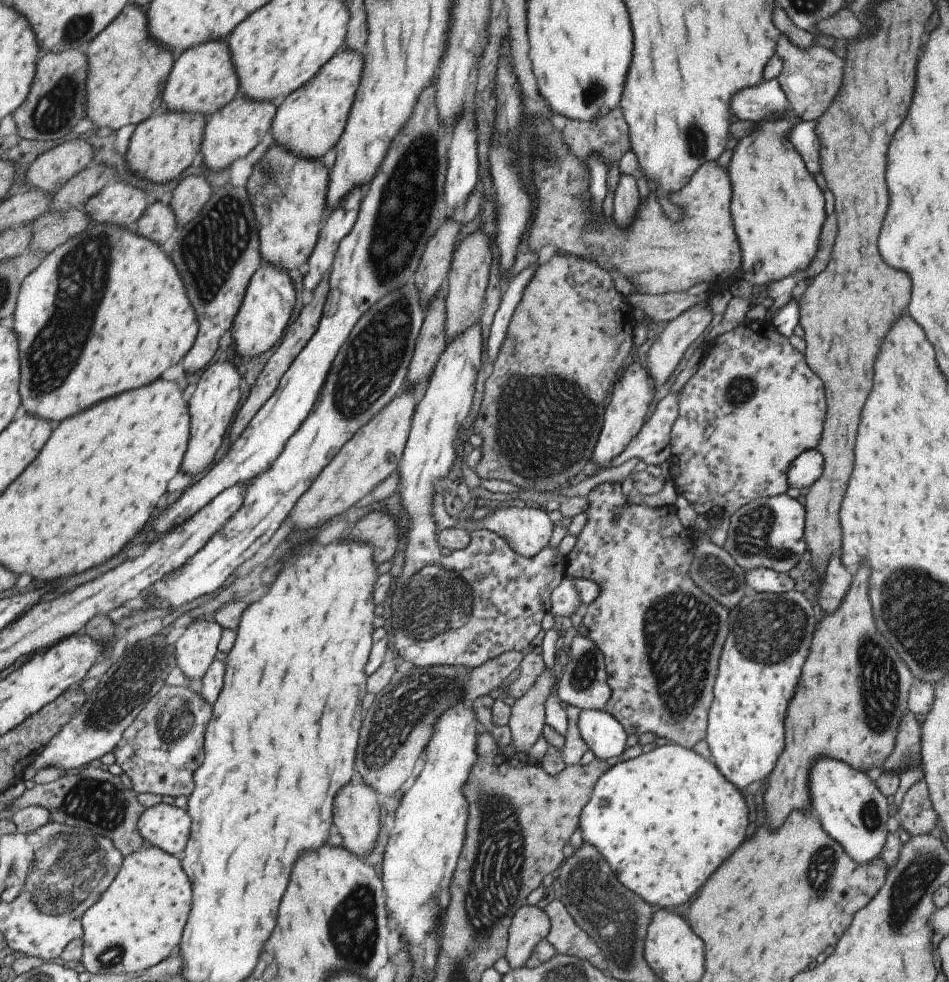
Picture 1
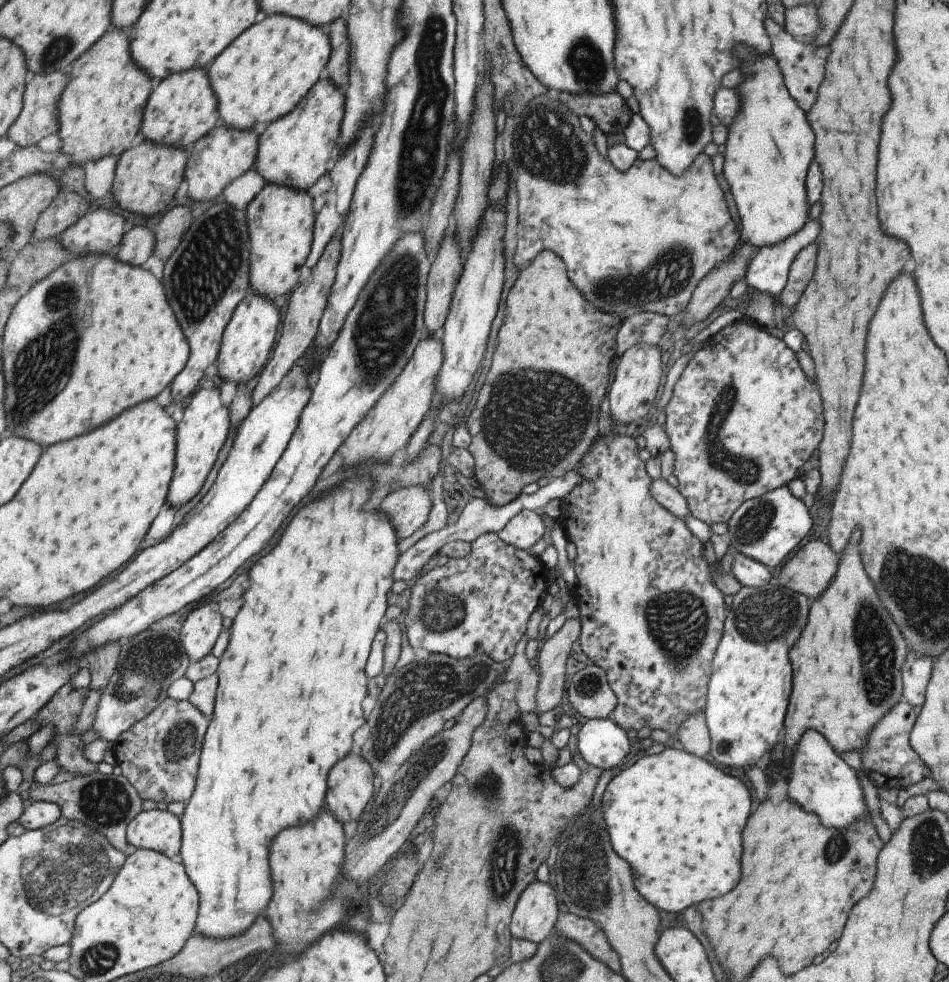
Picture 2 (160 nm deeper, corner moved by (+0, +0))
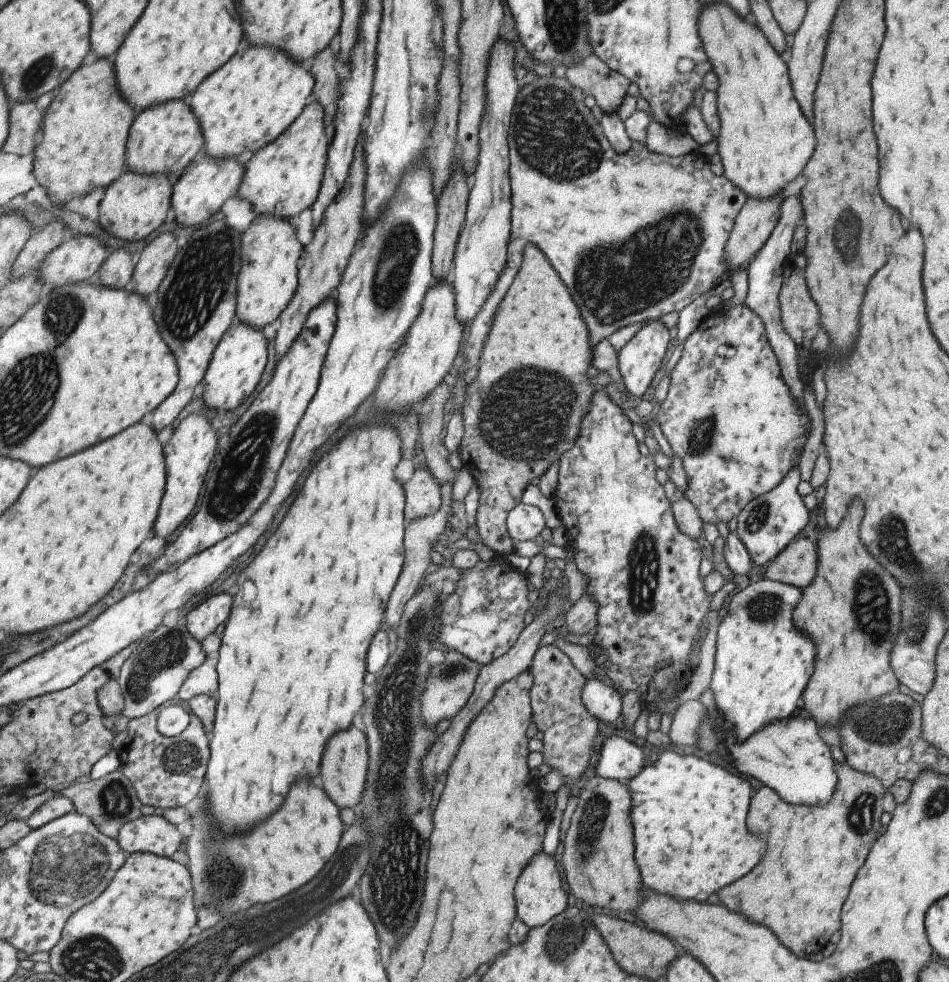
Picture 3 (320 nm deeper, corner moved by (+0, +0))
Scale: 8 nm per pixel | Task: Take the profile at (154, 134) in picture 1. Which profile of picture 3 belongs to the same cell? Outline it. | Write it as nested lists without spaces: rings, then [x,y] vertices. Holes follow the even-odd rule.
[[[128,168],[110,186],[106,188],[100,206],[100,225],[123,242],[141,242],[153,232],[157,232],[172,207],[172,194],[176,178],[165,175],[147,176],[142,173],[131,173]]]

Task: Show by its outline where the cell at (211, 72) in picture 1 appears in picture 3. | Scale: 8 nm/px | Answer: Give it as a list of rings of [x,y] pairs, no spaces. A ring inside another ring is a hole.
[[[189,99],[170,101],[138,114],[130,128],[126,166],[131,173],[177,178],[199,158],[205,146],[204,134]]]

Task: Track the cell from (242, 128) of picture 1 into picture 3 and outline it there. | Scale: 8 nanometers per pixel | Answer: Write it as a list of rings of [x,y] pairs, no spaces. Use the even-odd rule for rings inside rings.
[[[201,152],[199,158],[176,178],[173,184],[172,208],[178,224],[199,226],[207,222],[215,212],[221,211],[233,195],[238,194],[246,167],[245,164],[241,166],[235,158],[218,160],[211,158],[206,152]]]

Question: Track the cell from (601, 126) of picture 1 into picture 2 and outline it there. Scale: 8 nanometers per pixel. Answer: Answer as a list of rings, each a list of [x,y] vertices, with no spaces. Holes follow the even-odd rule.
[[[613,91],[606,95],[574,94],[570,108],[579,117],[587,114],[603,134],[622,132],[630,119],[631,112],[619,93]]]

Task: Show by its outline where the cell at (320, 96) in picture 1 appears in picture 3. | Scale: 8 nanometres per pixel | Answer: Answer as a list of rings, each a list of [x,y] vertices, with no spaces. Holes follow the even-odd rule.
[[[315,100],[274,143],[255,153],[245,164],[238,196],[254,206],[257,216],[289,219],[313,208],[322,190],[330,143],[326,133],[326,112]]]

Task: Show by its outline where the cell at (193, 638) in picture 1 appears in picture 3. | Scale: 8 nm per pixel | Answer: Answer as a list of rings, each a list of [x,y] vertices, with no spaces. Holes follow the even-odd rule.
[[[227,591],[207,598],[188,612],[188,631],[196,639],[205,640],[211,632],[215,632],[221,624],[229,620],[231,608],[233,608],[233,596]]]

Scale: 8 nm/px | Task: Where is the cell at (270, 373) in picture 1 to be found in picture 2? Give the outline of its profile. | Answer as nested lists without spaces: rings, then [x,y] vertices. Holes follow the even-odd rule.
[[[343,230],[333,236],[325,247],[319,262],[310,269],[310,275],[303,280],[289,296],[288,309],[282,322],[282,331],[274,349],[274,355],[259,374],[258,383],[253,392],[253,406],[262,403],[281,384],[282,380],[290,374],[294,364],[302,354],[312,346],[318,335],[320,323],[330,300],[332,289],[338,276],[338,266],[342,260]]]

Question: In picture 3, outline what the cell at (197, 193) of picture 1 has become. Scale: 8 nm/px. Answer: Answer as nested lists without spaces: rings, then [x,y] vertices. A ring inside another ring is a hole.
[[[163,233],[152,240],[140,254],[134,268],[133,278],[136,281],[134,292],[146,299],[155,294],[165,280],[167,272],[179,252],[177,238],[170,233]]]

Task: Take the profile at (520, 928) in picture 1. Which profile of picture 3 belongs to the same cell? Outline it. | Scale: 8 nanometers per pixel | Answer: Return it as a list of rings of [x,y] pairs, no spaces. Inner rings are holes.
[[[539,851],[527,862],[527,866],[523,868],[523,872],[517,878],[517,884],[515,884],[517,916],[515,917],[526,924],[528,928],[542,925],[546,920],[558,915],[570,903],[569,896],[561,888],[561,876],[559,876],[557,865],[559,862],[553,855],[549,856],[543,851]]]

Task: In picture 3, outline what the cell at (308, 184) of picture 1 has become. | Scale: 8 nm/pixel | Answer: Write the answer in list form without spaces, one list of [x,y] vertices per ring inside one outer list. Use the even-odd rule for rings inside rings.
[[[257,216],[242,236],[237,318],[256,329],[265,328],[280,318],[298,291],[299,264],[304,248],[289,219]]]

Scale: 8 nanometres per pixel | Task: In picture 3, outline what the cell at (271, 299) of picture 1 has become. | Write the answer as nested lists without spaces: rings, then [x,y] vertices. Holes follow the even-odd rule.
[[[239,318],[234,320],[230,331],[219,343],[214,352],[214,358],[207,369],[206,378],[202,387],[204,404],[209,408],[215,408],[217,412],[235,410],[243,404],[245,398],[249,398],[259,382],[261,376],[267,370],[267,358],[269,358],[269,344],[261,329],[253,328]]]

